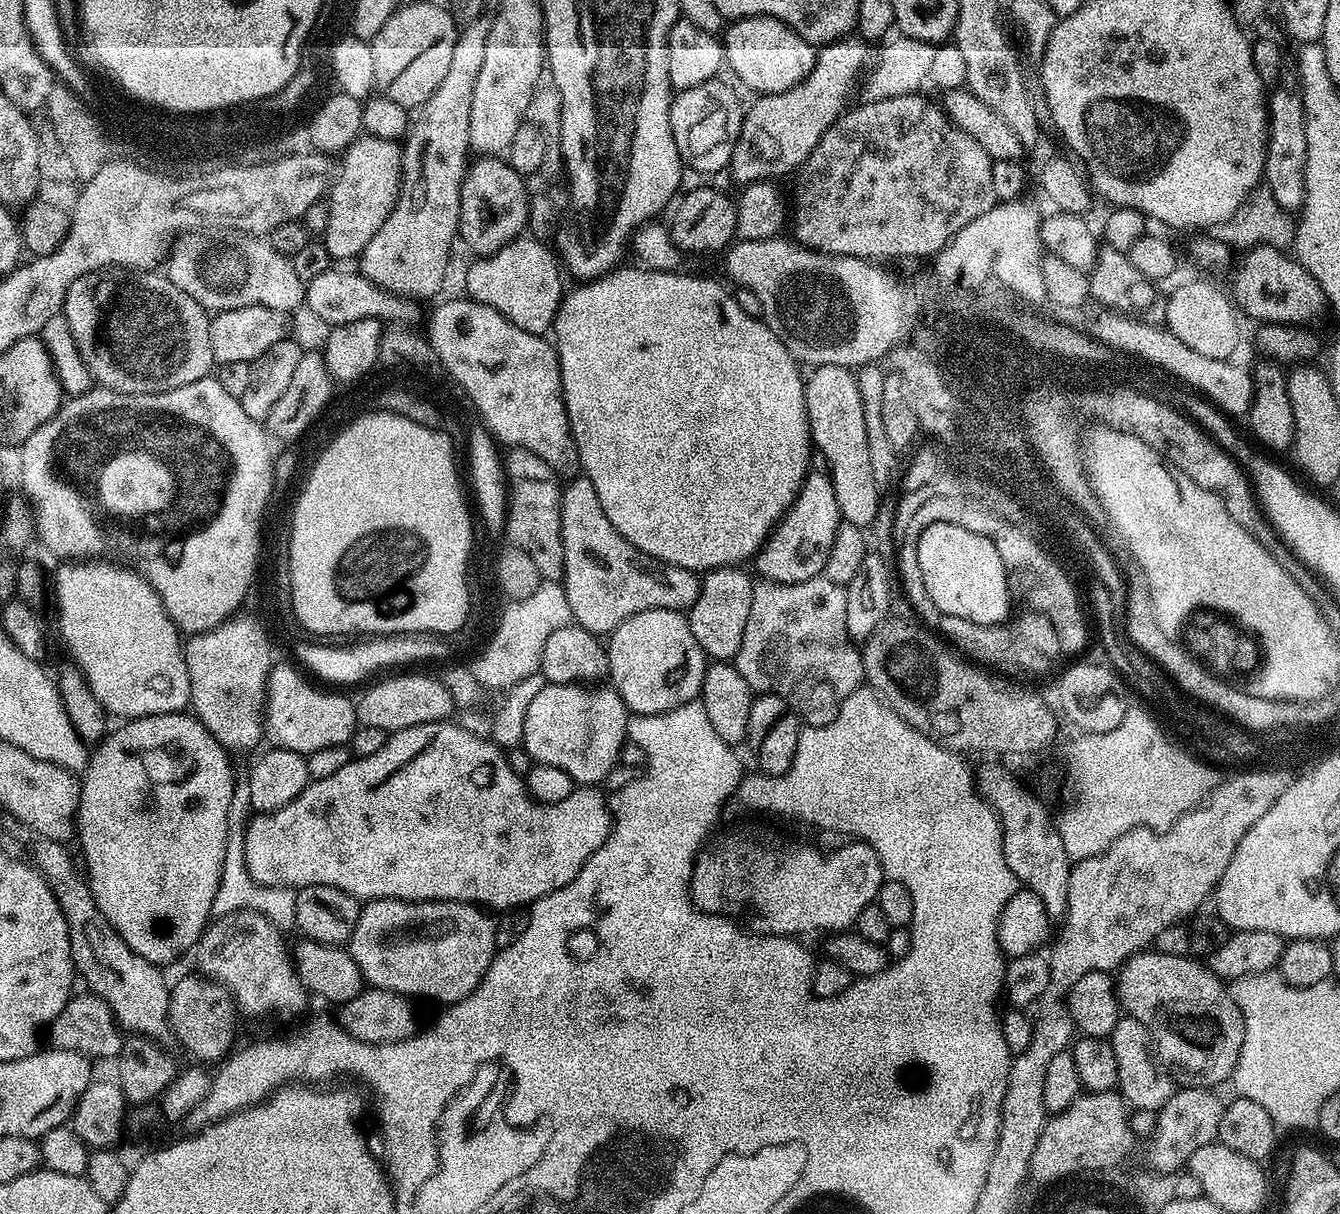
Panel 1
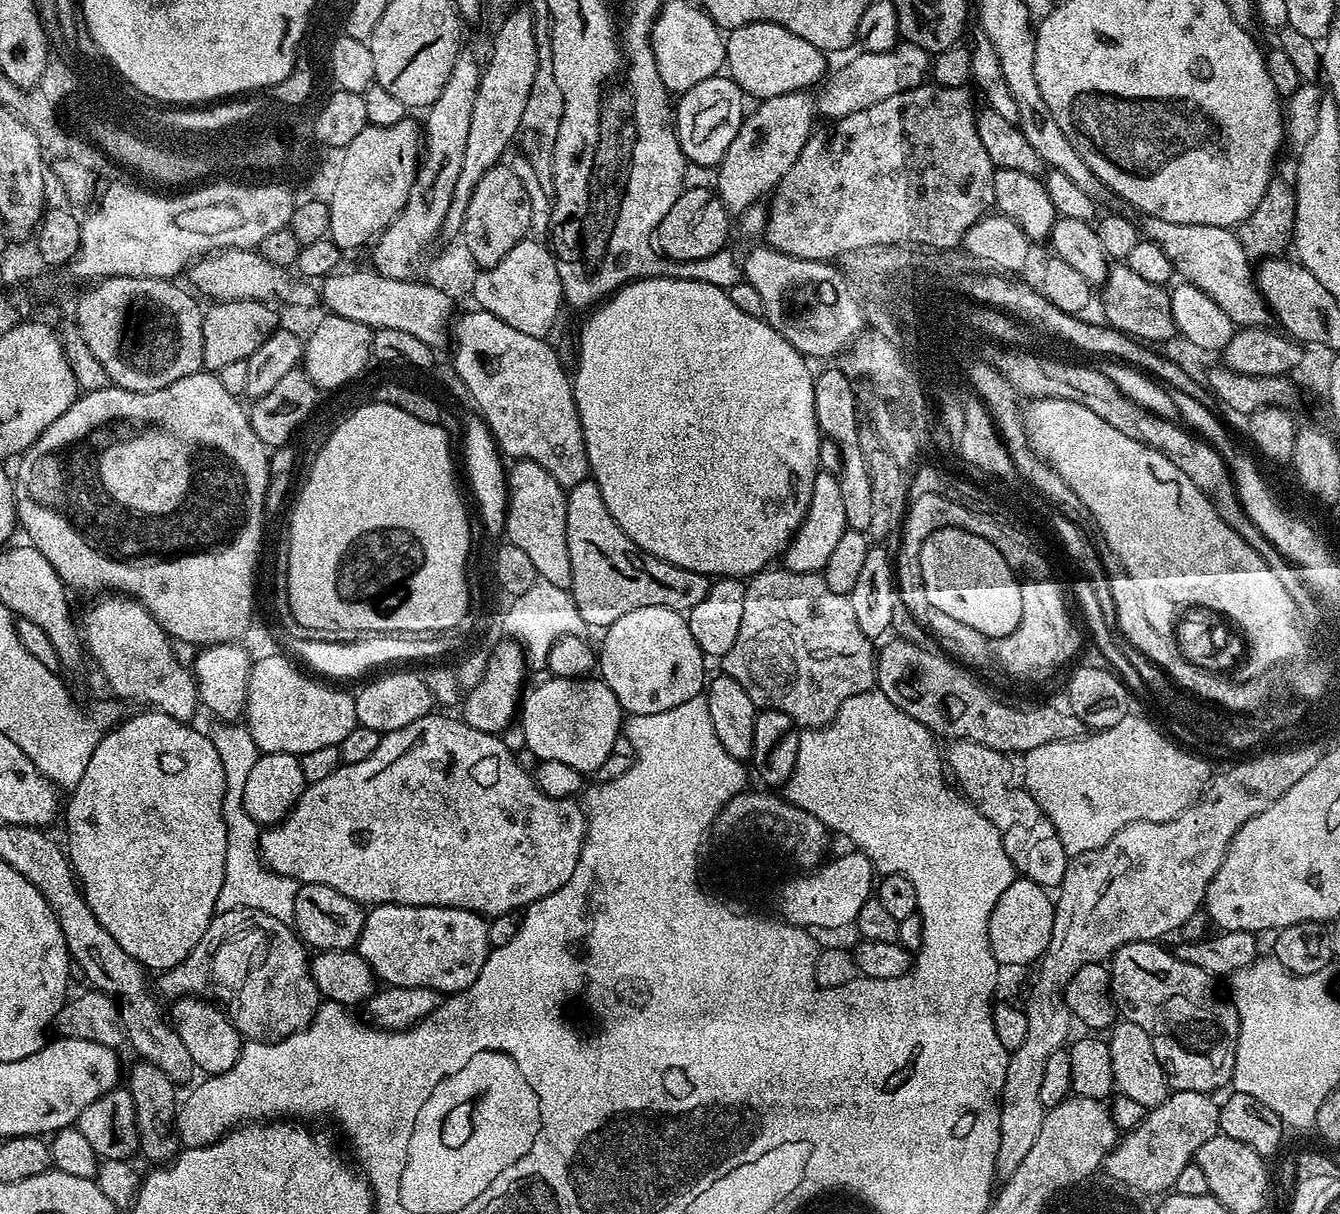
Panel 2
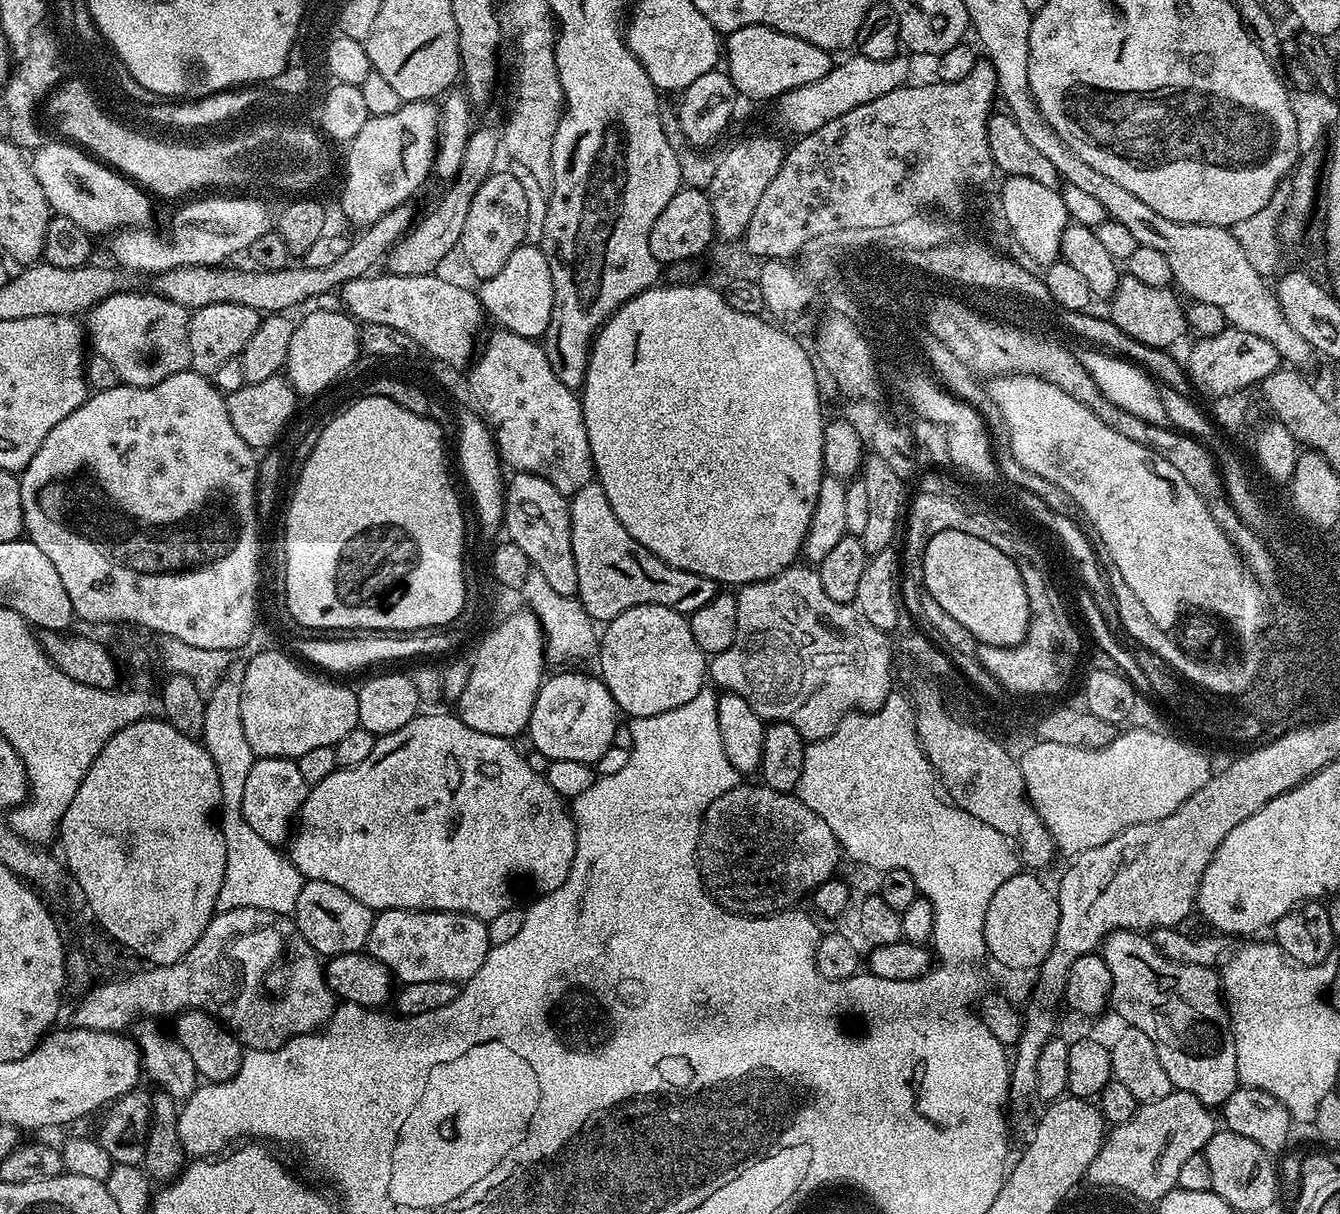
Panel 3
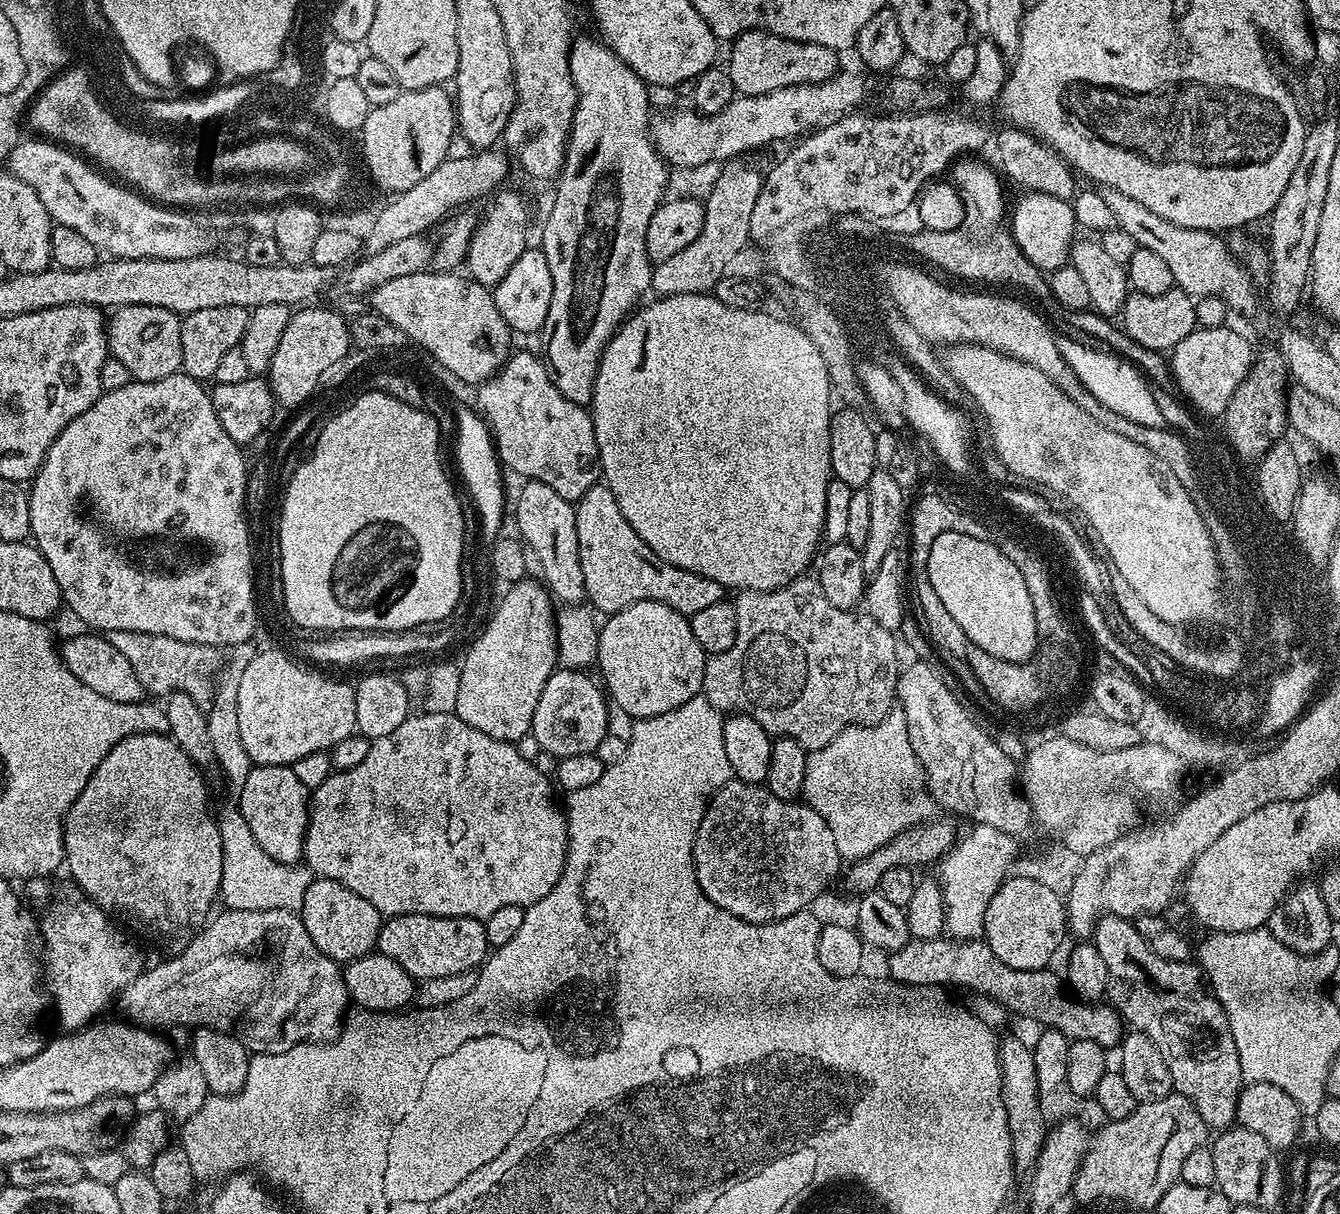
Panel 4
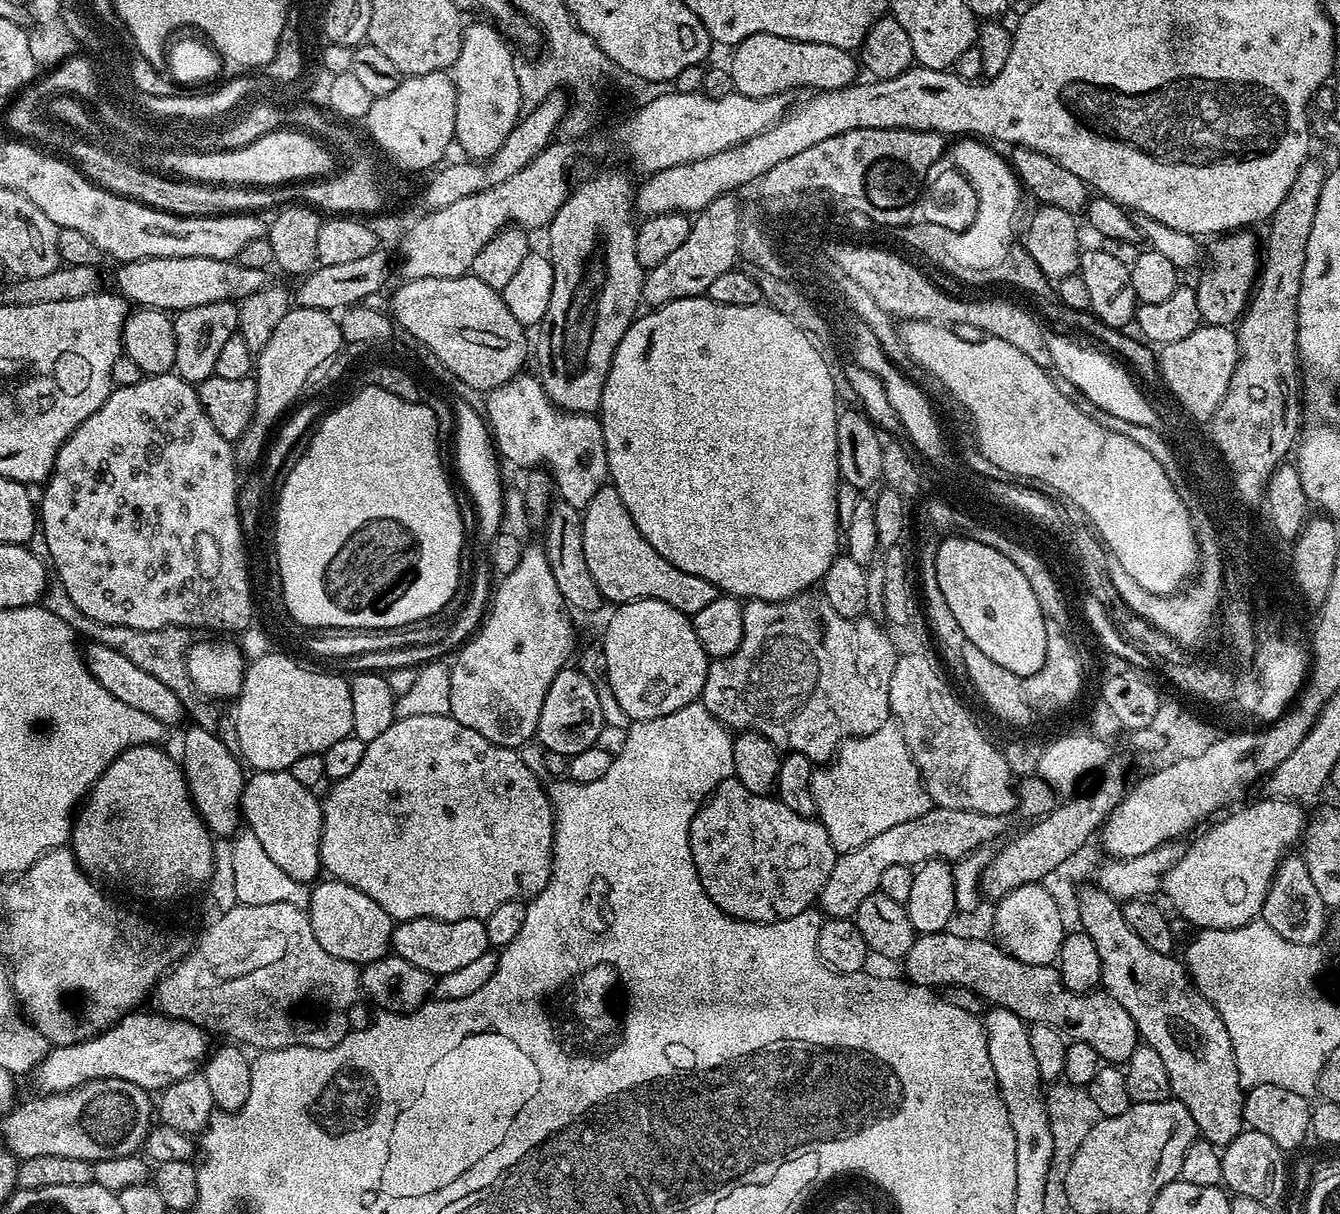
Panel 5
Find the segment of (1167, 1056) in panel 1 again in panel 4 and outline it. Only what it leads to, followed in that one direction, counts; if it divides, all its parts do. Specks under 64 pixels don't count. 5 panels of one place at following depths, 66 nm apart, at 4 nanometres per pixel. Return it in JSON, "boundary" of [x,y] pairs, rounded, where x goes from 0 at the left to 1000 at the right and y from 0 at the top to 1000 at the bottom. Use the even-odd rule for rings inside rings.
{"boundary":[[[822,755],[813,774],[819,786],[822,786],[822,792],[825,792],[826,820],[829,829],[836,834],[843,848],[855,852],[855,855],[864,862],[864,868],[867,868],[867,875],[870,875],[870,881],[873,881],[875,897],[888,904],[902,931],[920,928],[922,926],[922,909],[930,890],[924,871],[924,862],[921,862],[921,852],[916,844],[916,836],[904,820],[895,793],[880,794],[864,789],[864,786],[855,779],[852,769],[849,769],[847,760],[837,755]]]}

